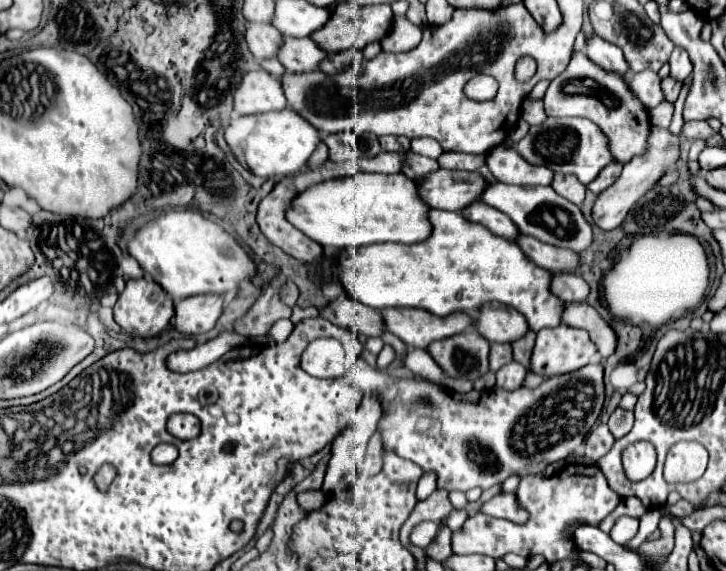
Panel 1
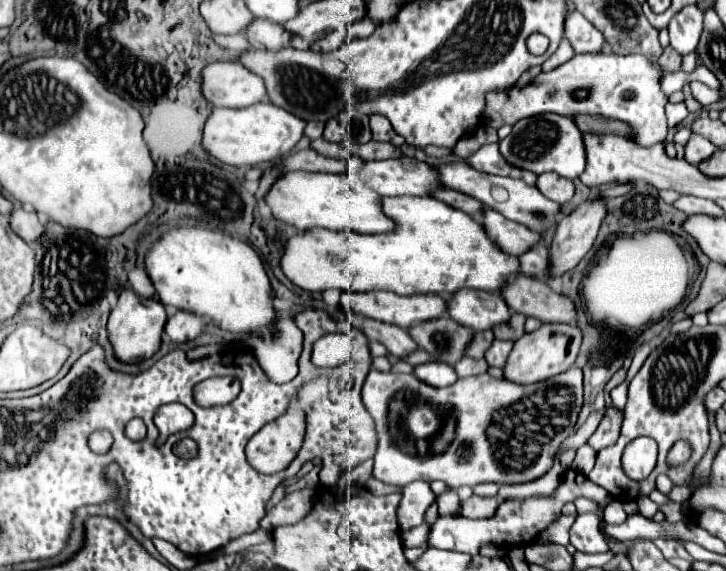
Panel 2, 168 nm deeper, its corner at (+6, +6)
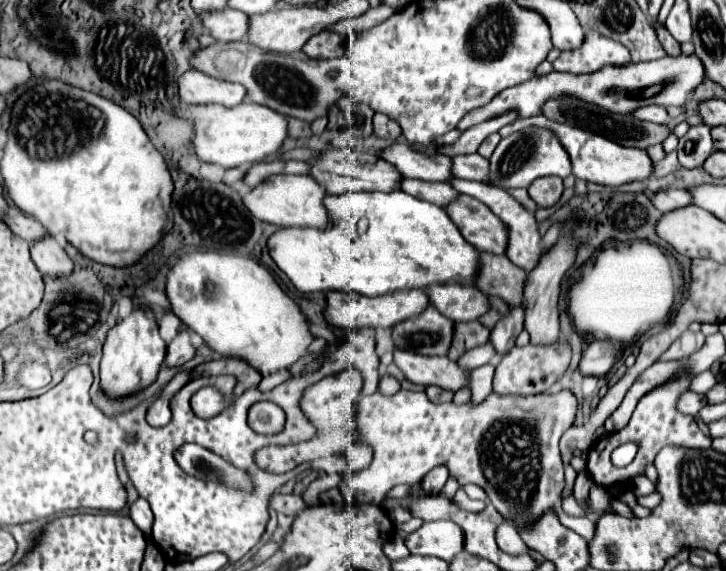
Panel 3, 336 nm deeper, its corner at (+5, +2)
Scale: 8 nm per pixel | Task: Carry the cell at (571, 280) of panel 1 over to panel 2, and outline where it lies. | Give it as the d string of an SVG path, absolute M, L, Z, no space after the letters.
M537 243L527 253L519 255L519 269L531 277L545 279L547 265L549 265L549 251L543 243Z

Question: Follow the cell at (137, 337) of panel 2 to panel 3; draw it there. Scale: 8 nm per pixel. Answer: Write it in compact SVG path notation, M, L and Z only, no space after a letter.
M134 309L128 317L120 319L118 325L114 325L108 331L100 363L102 391L108 397L124 397L148 387L156 379L164 355L166 355L166 343L158 333L156 319L150 317L146 309Z

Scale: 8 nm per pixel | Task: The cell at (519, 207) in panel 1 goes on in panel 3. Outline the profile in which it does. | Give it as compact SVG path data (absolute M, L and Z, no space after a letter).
M394 143L390 145L382 157L396 165L396 169L410 179L420 181L444 181L450 183L452 175L452 157L442 153L424 153L416 151L408 145Z

